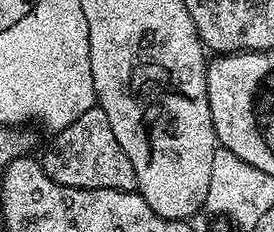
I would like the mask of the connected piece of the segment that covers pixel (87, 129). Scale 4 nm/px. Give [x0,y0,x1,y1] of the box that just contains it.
[42,104,137,190]

